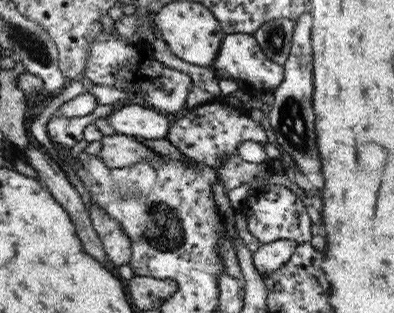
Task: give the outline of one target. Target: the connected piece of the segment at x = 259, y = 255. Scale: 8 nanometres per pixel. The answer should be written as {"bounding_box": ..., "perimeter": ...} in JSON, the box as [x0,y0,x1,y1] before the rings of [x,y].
{"bounding_box":[253,240,298,273],"perimeter":[[[276,240],[262,244],[253,253],[254,267],[260,273],[271,273],[279,270],[293,256],[298,242],[294,240]]]}

